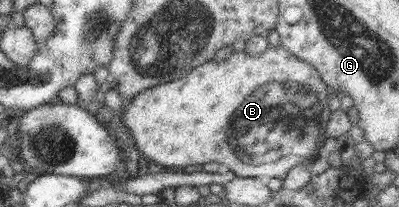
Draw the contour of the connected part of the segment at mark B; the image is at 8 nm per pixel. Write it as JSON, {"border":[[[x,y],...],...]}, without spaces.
{"border":[[[279,46],[267,47],[263,53],[259,55],[247,55],[245,51],[233,52],[227,59],[213,62],[207,61],[203,64],[197,65],[193,70],[189,71],[189,74],[178,78],[177,80],[171,80],[171,82],[157,84],[153,88],[146,89],[139,92],[128,104],[120,111],[121,123],[129,130],[129,136],[133,136],[134,145],[138,152],[147,158],[149,156],[149,162],[161,164],[166,168],[172,168],[174,171],[181,171],[184,166],[191,164],[205,164],[205,162],[217,162],[217,164],[223,164],[227,166],[235,177],[241,178],[257,178],[262,182],[266,182],[270,177],[282,178],[289,172],[290,168],[297,166],[297,164],[303,164],[309,166],[310,163],[318,157],[318,149],[323,145],[326,137],[324,136],[325,124],[329,120],[331,114],[328,109],[329,90],[325,83],[319,79],[320,76],[315,69],[297,59],[293,53],[289,53],[285,48]]]}

